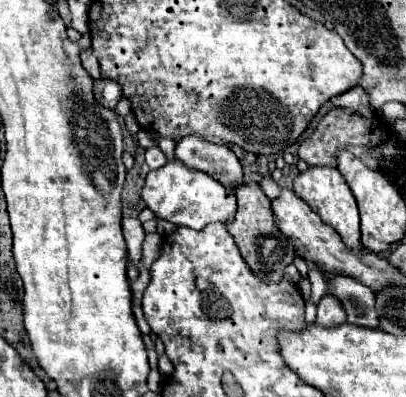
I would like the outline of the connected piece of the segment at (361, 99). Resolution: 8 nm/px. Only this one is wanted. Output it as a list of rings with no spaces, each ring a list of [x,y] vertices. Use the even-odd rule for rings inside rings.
[[[353,86],[349,88],[347,92],[331,98],[333,106],[339,106],[339,108],[353,108],[353,110],[359,110],[363,106],[369,106],[369,98],[365,94],[365,90],[361,86]]]

